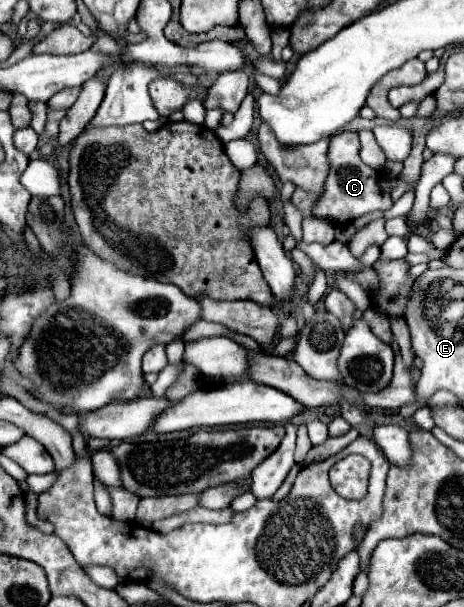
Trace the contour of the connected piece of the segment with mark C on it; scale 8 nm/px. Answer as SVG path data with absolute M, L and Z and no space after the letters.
M344 132L330 140L330 170L324 182L324 192L318 198L312 216L326 218L330 222L336 222L338 226L346 226L352 220L370 214L370 212L384 212L394 202L390 198L390 192L380 188L382 172L370 168L360 160L360 140L356 132Z

